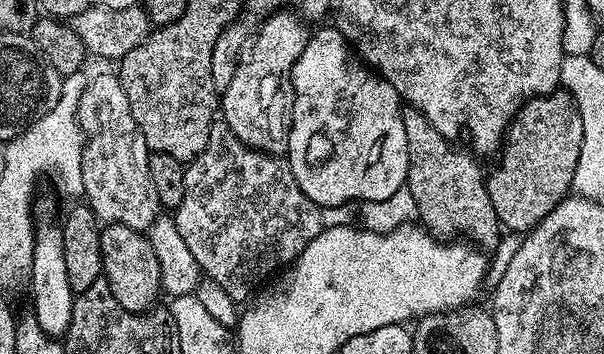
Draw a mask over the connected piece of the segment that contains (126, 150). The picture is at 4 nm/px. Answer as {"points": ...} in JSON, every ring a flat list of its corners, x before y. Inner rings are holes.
{"points":[[115,71,100,72,97,76,89,75,87,77,84,89,82,90,82,98,78,102,78,114,76,121,80,123,80,129,84,132,84,153,82,154,82,193,83,199,88,207,94,210,94,214,104,224,121,224,122,226,130,226,135,232,144,232,154,221,156,221,158,213,161,211,158,198,154,194,154,190,150,186,150,168,148,166,148,158,150,150,146,146,146,138,142,138,142,134,138,130,138,122,134,122,134,114,130,110,130,102,126,90,122,90,122,82,119,75]]}

